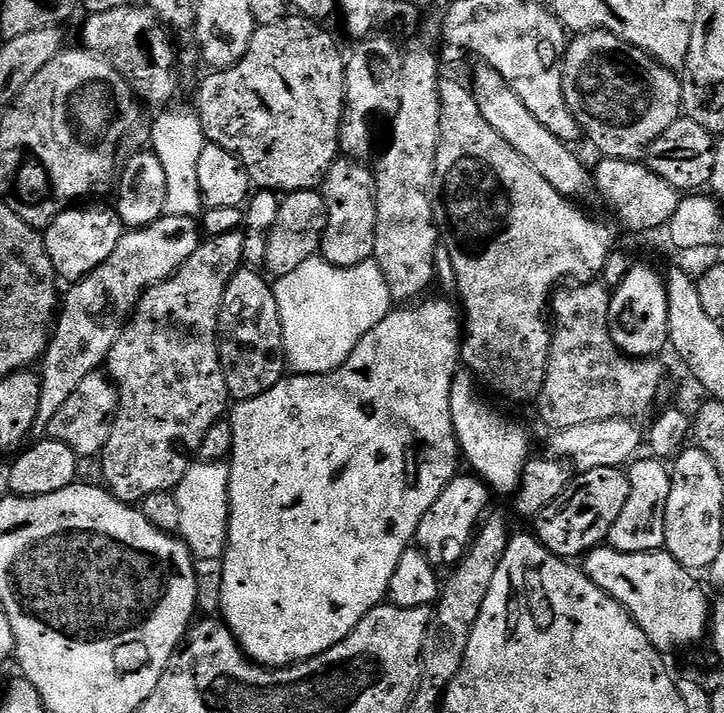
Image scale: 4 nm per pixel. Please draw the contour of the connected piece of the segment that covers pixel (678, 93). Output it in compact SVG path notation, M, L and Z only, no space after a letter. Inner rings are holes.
M581 32L569 43L564 53L564 93L566 102L580 123L581 133L604 158L627 158L639 161L649 146L675 120L681 119L684 90L682 80L673 69L665 68L653 56L619 40L612 32Z

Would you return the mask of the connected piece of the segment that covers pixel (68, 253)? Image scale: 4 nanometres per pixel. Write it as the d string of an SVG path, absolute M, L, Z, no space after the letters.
M73 206L52 219L52 223L43 229L44 249L48 251L50 262L56 267L57 277L75 282L90 275L102 262L114 254L114 246L124 236L126 231L119 216L111 207L84 208L88 206Z

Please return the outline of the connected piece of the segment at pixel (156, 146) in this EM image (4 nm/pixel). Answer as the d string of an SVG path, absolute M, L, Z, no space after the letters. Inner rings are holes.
M162 112L152 124L150 134L151 151L162 164L166 175L165 213L169 216L190 217L195 219L203 213L203 200L198 190L198 161L207 144L201 129L199 115L189 112Z

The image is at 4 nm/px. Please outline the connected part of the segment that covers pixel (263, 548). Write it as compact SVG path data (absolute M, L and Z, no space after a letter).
M424 298L419 302L413 303L411 306L400 306L389 312L386 318L382 318L382 322L378 322L378 326L374 326L374 330L370 330L361 338L358 346L354 346L350 358L346 358L346 362L341 368L335 368L332 372L324 372L320 376L289 375L287 378L280 380L278 386L266 390L266 394L258 394L258 398L242 400L231 405L230 421L233 430L233 446L230 453L230 467L228 470L228 546L224 549L222 557L224 569L220 572L221 613L219 612L219 615L222 617L224 623L228 625L228 629L234 634L234 638L240 644L240 648L248 655L249 660L263 667L286 668L290 664L299 664L301 660L309 660L326 650L330 650L330 646L342 642L352 633L354 626L358 626L358 622L362 622L362 618L371 608L379 608L381 604L385 603L388 587L390 586L390 577L394 575L394 569L398 566L398 558L402 558L405 550L415 541L418 522L422 522L422 514L426 514L426 510L430 510L430 506L434 506L438 494L442 494L442 490L446 490L449 482L455 480L458 475L456 463L461 463L462 453L460 451L460 443L456 440L454 422L450 414L450 386L454 382L458 365L461 363L462 316L455 303L452 305L448 300L428 299Z

